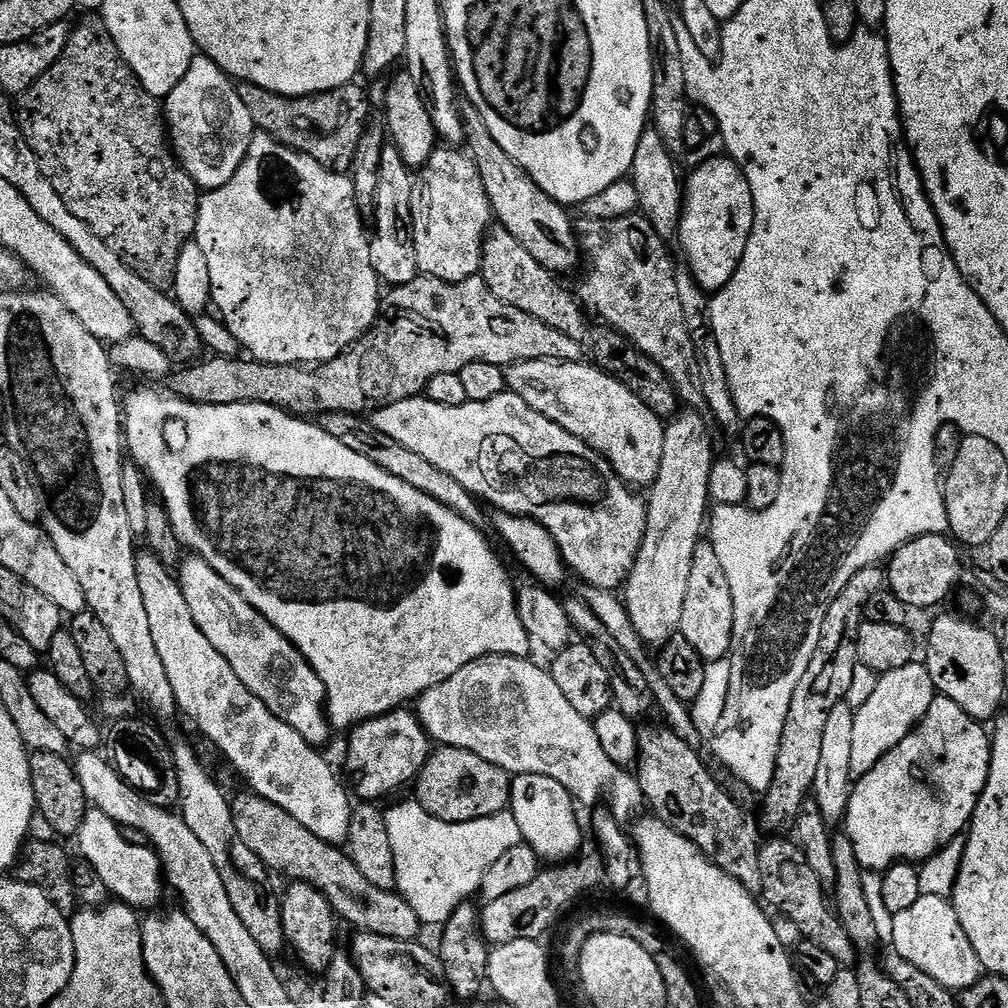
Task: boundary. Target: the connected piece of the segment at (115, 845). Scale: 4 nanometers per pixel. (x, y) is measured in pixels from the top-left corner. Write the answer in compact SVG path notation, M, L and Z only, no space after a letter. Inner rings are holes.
M95 810L84 813L84 819L79 821L78 828L80 828L80 852L84 855L81 856L83 863L98 870L98 878L106 882L109 893L117 901L143 910L154 907L163 898L166 880L162 875L160 858L151 847L133 844L119 824L106 818L106 814Z

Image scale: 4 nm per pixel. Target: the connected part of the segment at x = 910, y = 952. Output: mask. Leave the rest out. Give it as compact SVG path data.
M920 895L918 902L910 906L910 910L902 910L902 914L894 916L894 934L890 941L891 947L894 946L895 955L901 956L903 960L909 960L918 970L937 978L944 976L965 976L965 981L975 982L981 979L982 965L980 958L966 930L962 928L962 922L958 918L956 909L943 896Z

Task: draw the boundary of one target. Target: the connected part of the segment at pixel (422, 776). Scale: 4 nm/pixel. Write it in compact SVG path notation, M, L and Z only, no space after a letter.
M439 745L429 753L427 762L417 776L414 788L417 788L418 792L414 796L417 803L432 817L451 824L461 824L479 816L488 817L505 811L512 802L512 781L513 777L508 772L475 753L458 747Z

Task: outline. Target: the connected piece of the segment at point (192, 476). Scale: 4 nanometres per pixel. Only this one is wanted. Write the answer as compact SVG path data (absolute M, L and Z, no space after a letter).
M136 388L128 397L125 395L122 400L122 432L126 437L127 451L129 448L132 451L133 458L136 459L133 460L135 467L141 469L144 476L150 481L151 487L156 487L162 495L180 496L180 501L168 512L169 522L167 523L170 525L170 529L176 535L181 545L187 551L188 548L192 551L189 553L195 554L199 559L205 560L218 574L222 574L222 578L226 578L232 586L238 589L242 596L256 610L261 612L270 623L275 625L284 636L290 638L297 650L308 659L312 669L316 671L324 682L329 725L333 729L345 728L345 730L351 730L356 725L363 724L365 720L372 720L376 716L385 716L387 712L407 705L404 704L407 700L411 700L411 702L415 701L424 692L430 690L431 687L446 682L452 675L457 674L458 670L462 670L464 666L474 662L476 659L482 659L483 656L502 655L527 657L529 655L528 644L530 645L530 637L524 628L524 623L520 620L517 589L515 587L512 589L512 576L508 573L507 566L500 561L500 556L492 549L491 542L482 533L478 532L480 530L478 530L477 525L469 524L459 513L452 511L444 504L440 504L430 494L416 489L410 483L403 481L402 478L388 473L382 466L374 463L370 458L356 453L350 447L344 445L338 438L332 437L324 426L308 423L312 422L299 416L293 416L292 413L286 412L282 408L275 408L269 404L195 404L189 400L182 399L181 396L175 395L171 391L165 390L163 392L160 388Z

